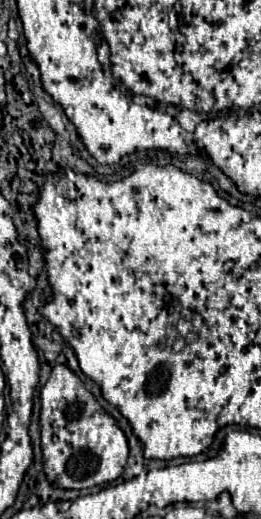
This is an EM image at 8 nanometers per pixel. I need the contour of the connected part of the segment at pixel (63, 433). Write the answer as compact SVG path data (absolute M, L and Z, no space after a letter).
M62 364L52 368L40 392L40 440L46 480L62 490L84 490L114 482L122 474L128 458L124 432L102 412L78 376Z

